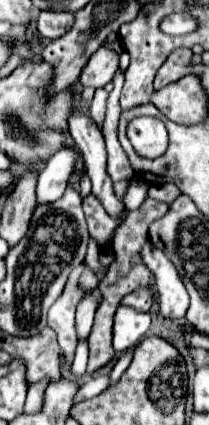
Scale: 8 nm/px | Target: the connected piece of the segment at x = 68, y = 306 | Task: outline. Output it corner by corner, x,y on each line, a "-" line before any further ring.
79,265
71,275
65,285
65,291
61,297
51,305
49,315
47,315
47,325
57,333
61,355
65,359
65,367
71,367
75,345
77,345
77,331
75,331
75,312
79,301
82,298
73,296
77,293
79,278
83,273
83,265

